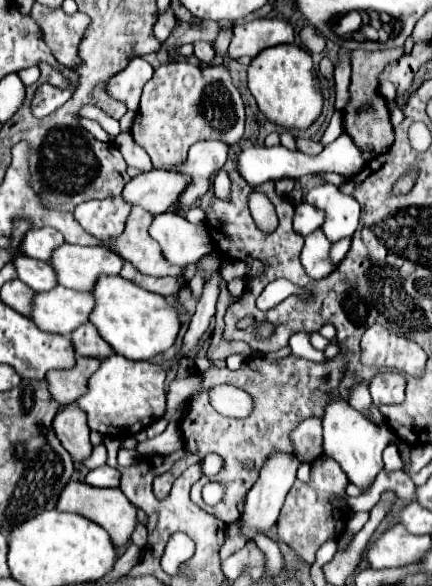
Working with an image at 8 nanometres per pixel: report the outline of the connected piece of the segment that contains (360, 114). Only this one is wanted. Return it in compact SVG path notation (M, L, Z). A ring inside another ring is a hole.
M357 49L351 51L351 65L353 65L353 77L349 85L349 101L343 109L343 129L353 139L353 143L363 147L373 147L375 153L385 153L393 145L393 127L389 119L389 107L385 97L379 93L379 75L387 61L401 57L399 49L381 49L381 51L365 51Z

